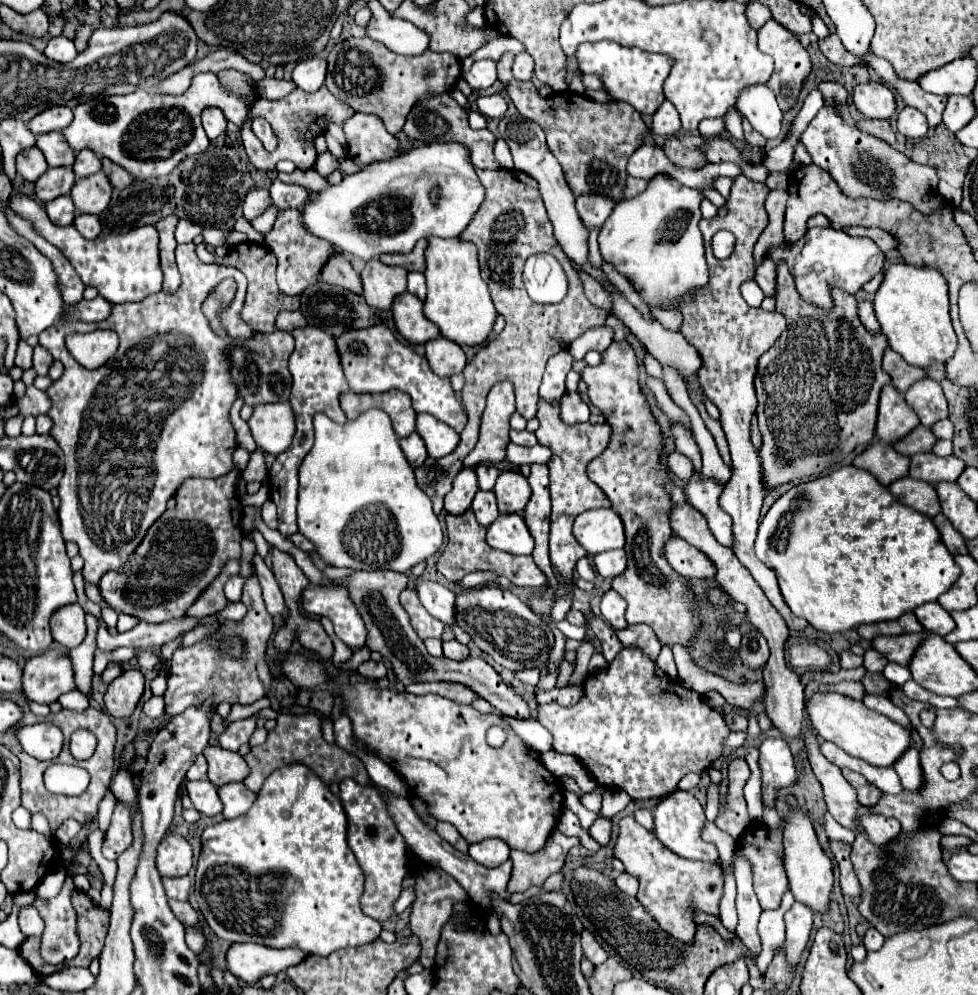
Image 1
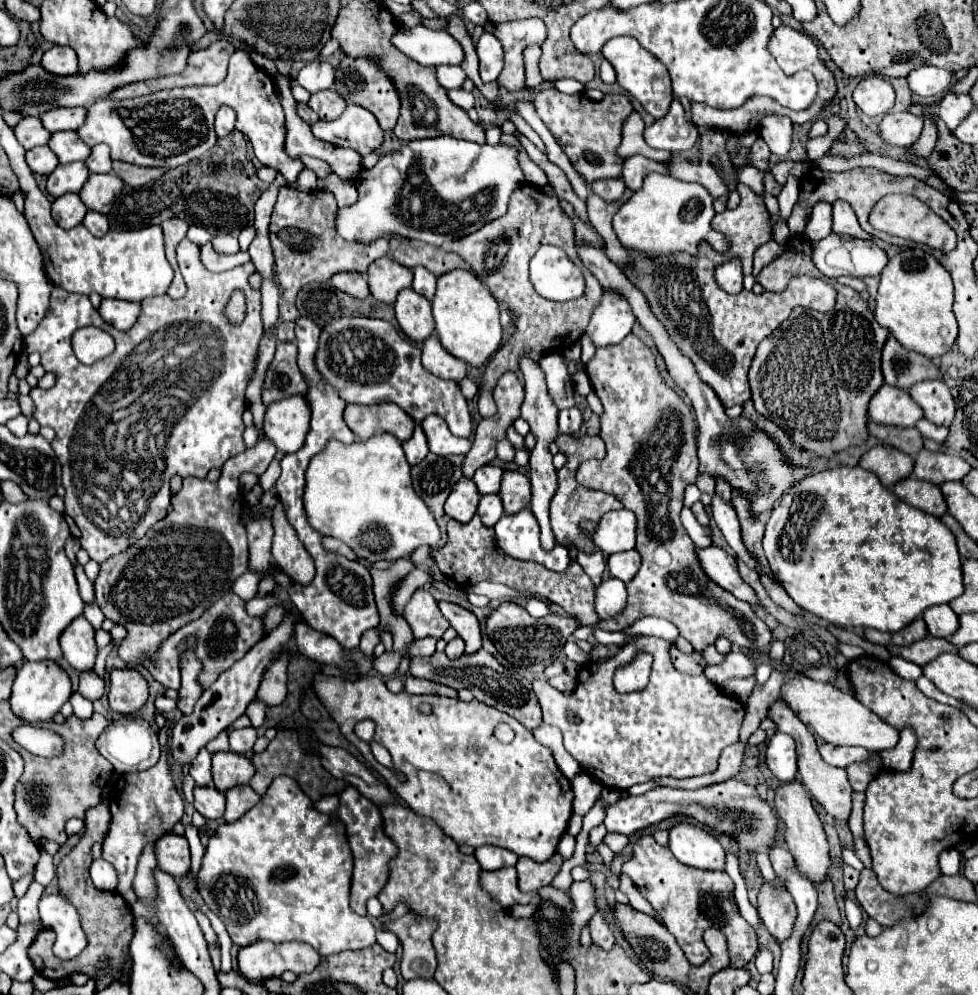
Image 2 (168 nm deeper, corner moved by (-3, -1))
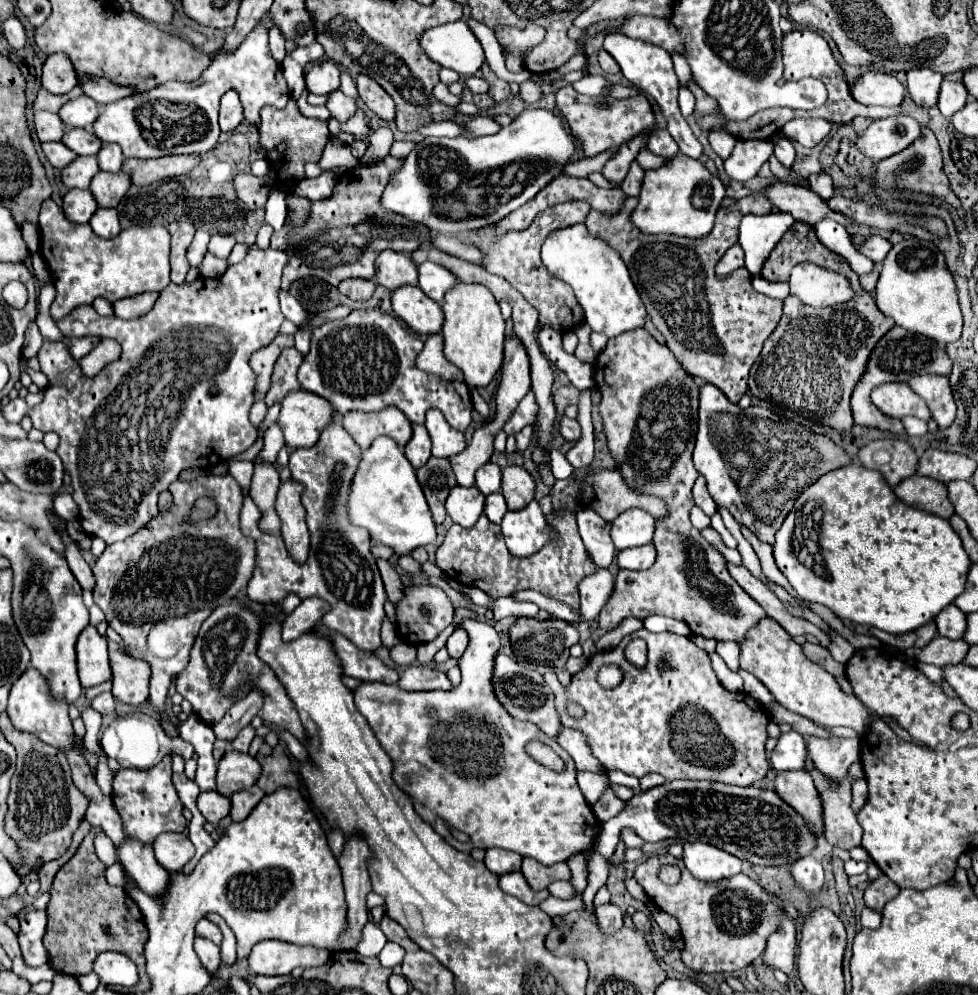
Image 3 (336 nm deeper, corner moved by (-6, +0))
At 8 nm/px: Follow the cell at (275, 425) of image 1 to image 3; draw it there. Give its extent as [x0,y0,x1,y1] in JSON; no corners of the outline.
[278,390,334,448]

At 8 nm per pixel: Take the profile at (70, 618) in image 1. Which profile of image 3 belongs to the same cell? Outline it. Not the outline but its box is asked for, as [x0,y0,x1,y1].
[76,626,112,688]

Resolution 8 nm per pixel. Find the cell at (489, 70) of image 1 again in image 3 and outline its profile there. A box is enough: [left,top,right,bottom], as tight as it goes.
[464,76,488,94]

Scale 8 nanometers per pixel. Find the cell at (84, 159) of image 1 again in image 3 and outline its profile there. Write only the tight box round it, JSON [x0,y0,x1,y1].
[96,144,124,172]

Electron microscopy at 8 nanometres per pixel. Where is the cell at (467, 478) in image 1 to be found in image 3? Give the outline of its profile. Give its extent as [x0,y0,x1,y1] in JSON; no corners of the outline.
[446,486,484,528]

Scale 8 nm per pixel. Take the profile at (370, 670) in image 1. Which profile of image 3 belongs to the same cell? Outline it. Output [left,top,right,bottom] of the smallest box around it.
[390,642,416,666]

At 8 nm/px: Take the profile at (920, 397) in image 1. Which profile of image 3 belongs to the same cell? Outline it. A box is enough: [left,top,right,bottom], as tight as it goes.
[908,374,956,428]

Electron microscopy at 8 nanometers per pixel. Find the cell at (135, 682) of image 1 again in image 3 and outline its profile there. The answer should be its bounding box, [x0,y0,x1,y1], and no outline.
[110,650,150,706]

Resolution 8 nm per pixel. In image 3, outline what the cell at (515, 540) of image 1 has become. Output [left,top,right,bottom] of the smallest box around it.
[502,502,554,556]

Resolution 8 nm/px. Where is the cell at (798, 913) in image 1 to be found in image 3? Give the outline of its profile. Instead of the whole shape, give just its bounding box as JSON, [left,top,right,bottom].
[792,856,824,894]

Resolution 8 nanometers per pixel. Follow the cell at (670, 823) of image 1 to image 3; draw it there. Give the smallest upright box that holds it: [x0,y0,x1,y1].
[682,842,742,882]

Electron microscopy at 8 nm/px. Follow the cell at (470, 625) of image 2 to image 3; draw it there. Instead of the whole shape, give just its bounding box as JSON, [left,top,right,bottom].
[354,620,600,866]

